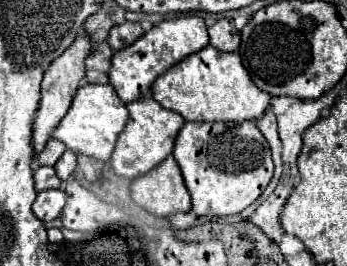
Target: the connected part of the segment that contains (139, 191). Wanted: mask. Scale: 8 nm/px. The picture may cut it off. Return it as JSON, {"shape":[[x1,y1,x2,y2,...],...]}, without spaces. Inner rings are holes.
{"shape":[[169,155,163,159,151,173,137,177,131,181,131,197,133,201,153,213,155,217,167,217,177,211,189,211,191,199,189,191,179,175,179,165]]}

